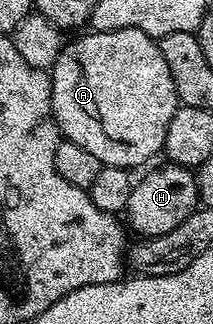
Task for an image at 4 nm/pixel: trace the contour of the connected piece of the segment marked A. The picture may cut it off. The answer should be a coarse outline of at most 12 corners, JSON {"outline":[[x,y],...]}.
{"outline":[[140,29],[69,40],[54,122],[104,167],[162,151],[180,106]]}

